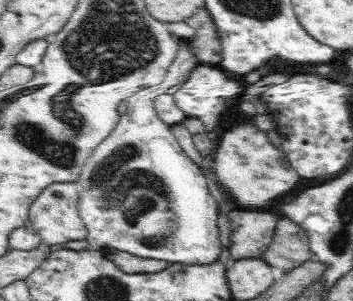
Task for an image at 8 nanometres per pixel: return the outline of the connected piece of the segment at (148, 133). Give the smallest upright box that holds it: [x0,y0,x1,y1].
[77,40,223,265]

